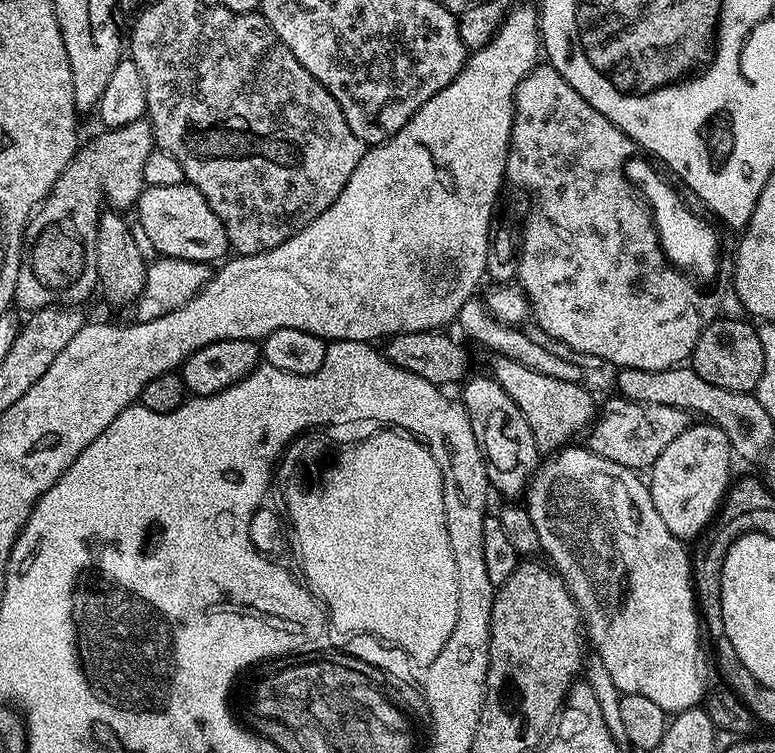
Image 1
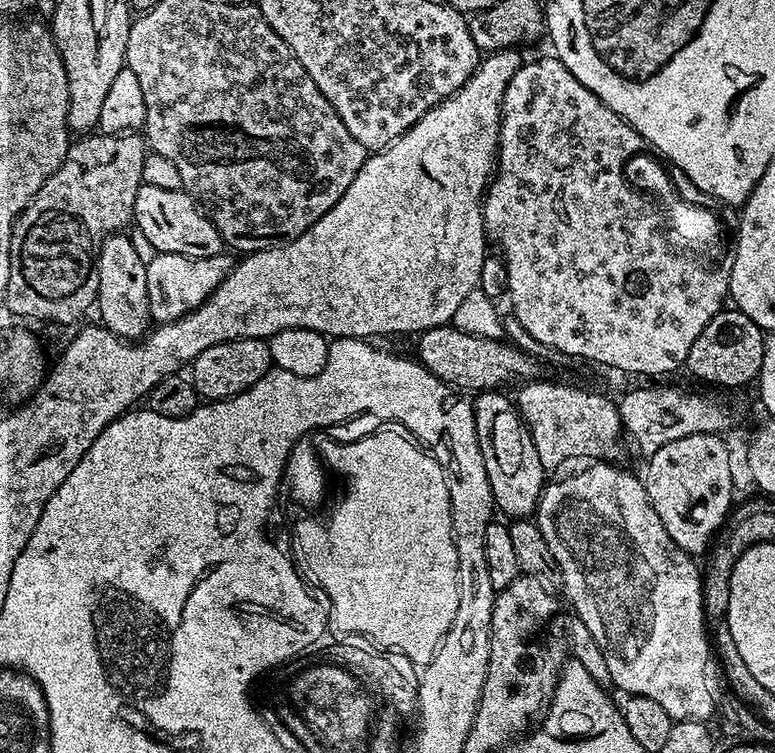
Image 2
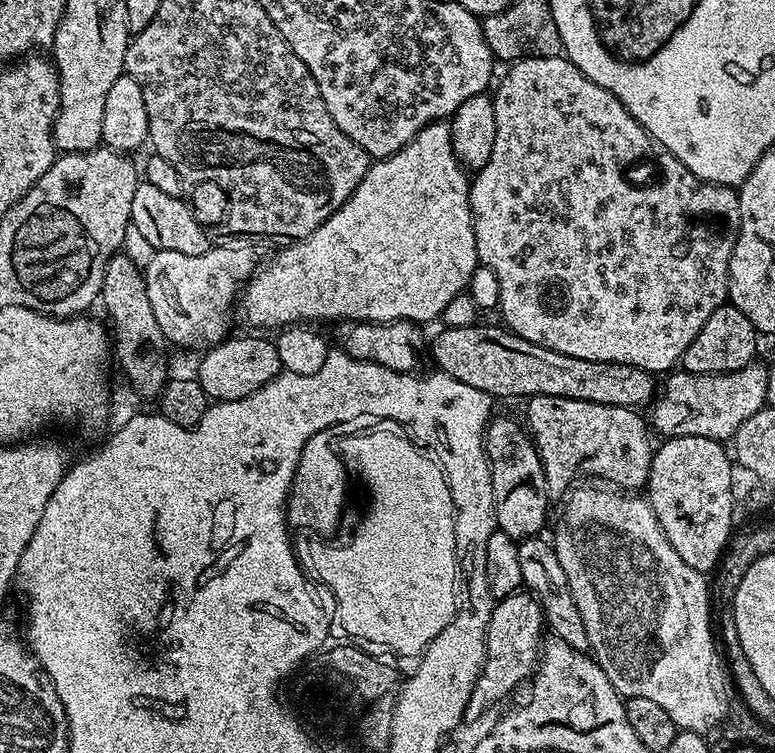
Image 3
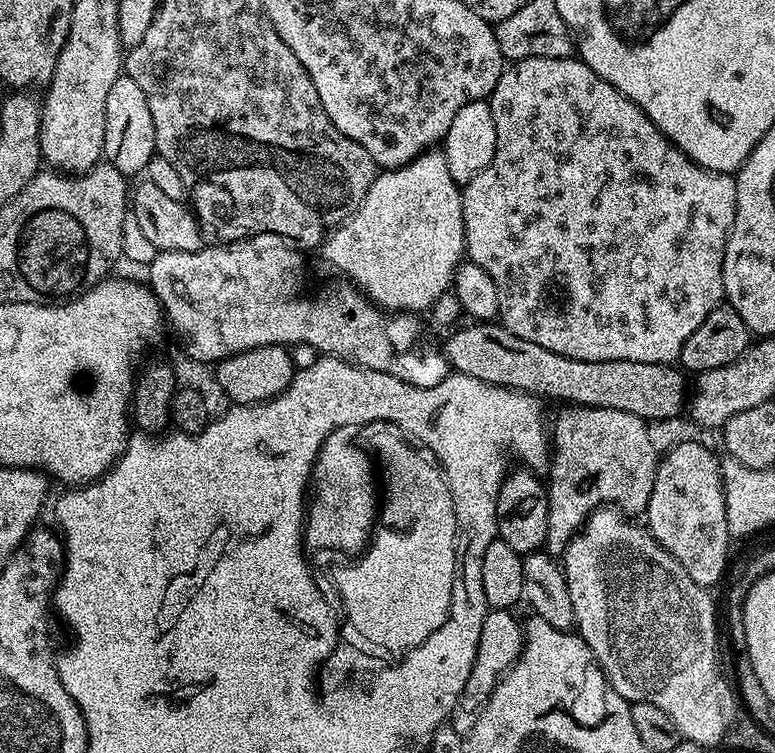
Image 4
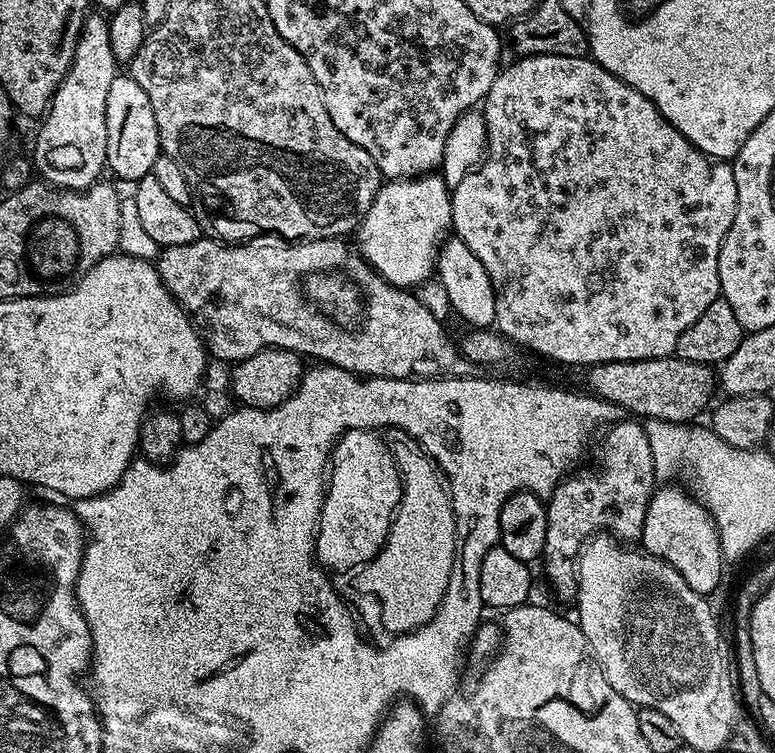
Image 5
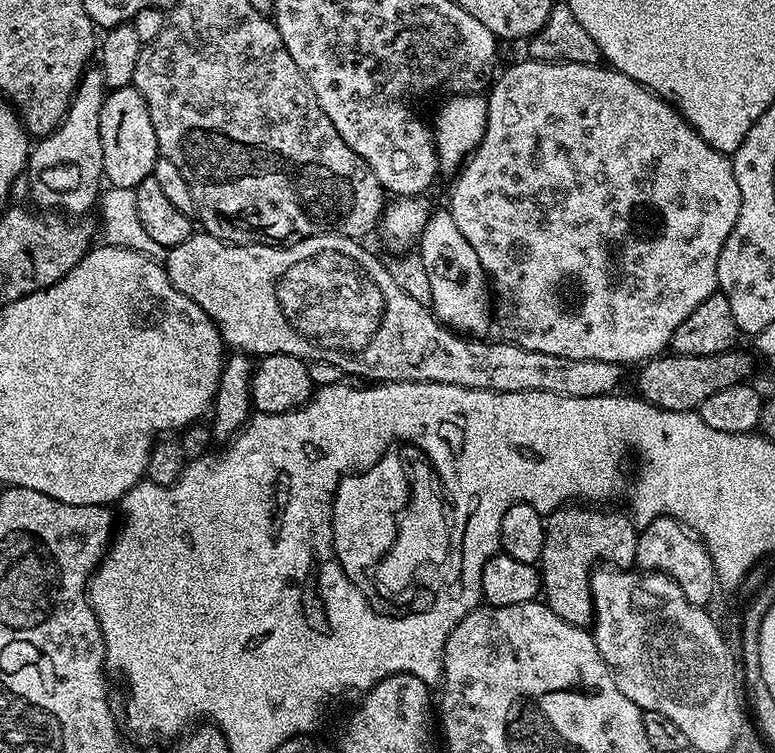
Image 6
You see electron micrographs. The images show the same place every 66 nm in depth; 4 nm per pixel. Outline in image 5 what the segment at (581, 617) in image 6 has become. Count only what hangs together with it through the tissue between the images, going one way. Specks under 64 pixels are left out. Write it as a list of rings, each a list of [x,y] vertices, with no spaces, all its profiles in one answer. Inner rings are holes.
[[[624,418],[613,423],[603,433],[603,436],[604,441],[600,444],[600,469],[597,472],[584,472],[581,476],[569,475],[561,480],[560,485],[546,500],[548,521],[546,522],[546,546],[542,565],[544,564],[544,572],[548,575],[553,590],[568,602],[575,601],[576,598],[576,561],[579,560],[584,545],[597,534],[615,536],[621,542],[639,541],[642,526],[646,522],[648,503],[652,501],[658,488],[656,485],[658,477],[654,470],[654,454],[650,450],[650,438],[644,430],[643,423],[632,418]]]

